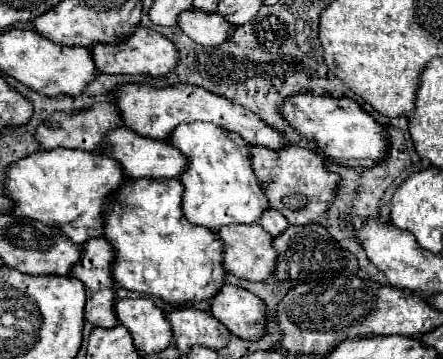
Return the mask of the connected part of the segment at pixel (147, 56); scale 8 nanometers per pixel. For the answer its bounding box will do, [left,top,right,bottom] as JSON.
[91,26,179,76]

